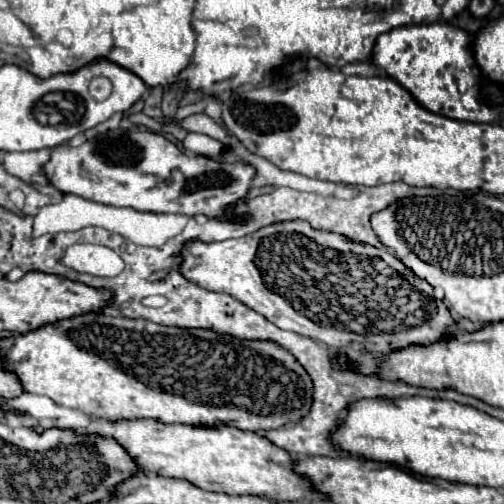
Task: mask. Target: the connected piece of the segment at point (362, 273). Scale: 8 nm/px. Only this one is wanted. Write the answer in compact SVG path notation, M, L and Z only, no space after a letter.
M303 220L275 222L243 238L223 242L189 240L181 250L179 272L205 290L231 294L283 330L321 340L335 350L347 352L349 356L365 350L389 354L391 350L411 344L431 344L443 338L445 328L453 324L449 310L441 302L435 302L433 288L407 270L391 252L369 244L351 242L341 234L315 230Z

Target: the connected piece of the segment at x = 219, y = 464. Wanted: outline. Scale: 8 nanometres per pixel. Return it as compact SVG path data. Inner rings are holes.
M91 418L85 428L71 428L77 436L103 436L117 440L137 462L141 472L155 472L165 478L187 480L189 484L225 494L253 494L271 500L321 500L305 478L291 470L291 456L257 432L243 432L231 426L205 428L189 424L165 424L159 420L105 420Z

